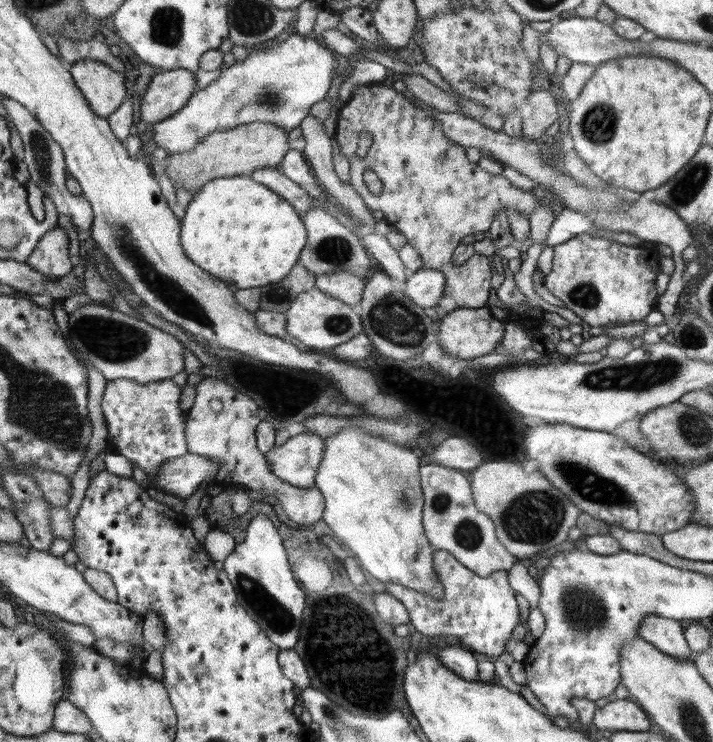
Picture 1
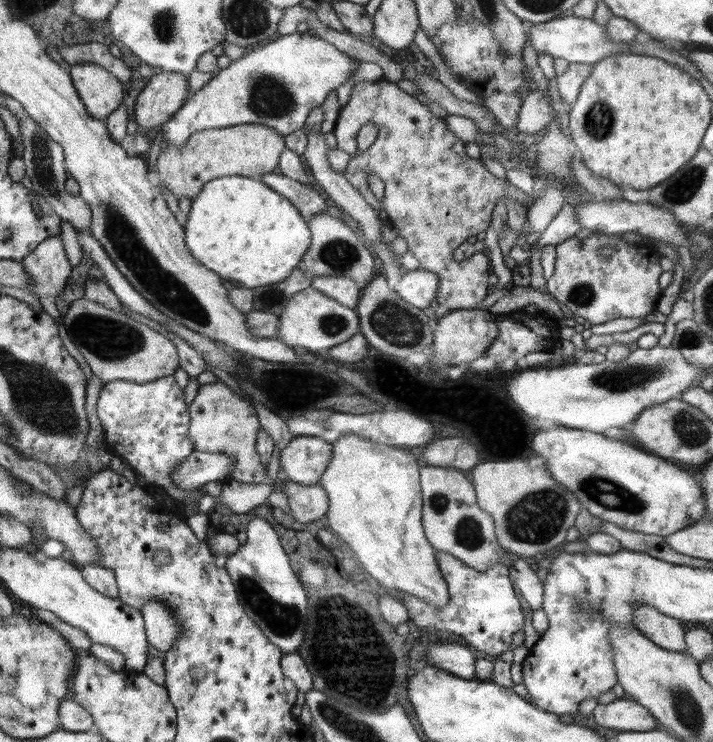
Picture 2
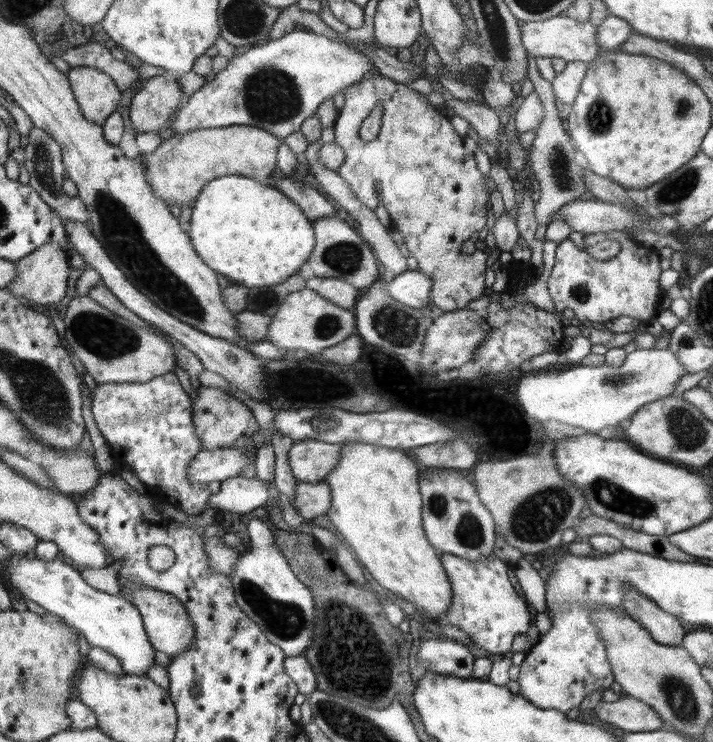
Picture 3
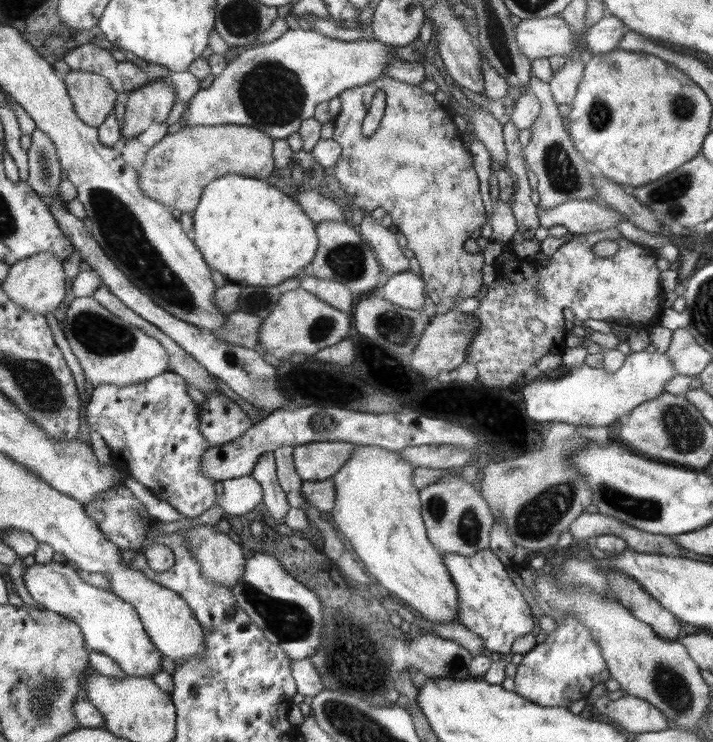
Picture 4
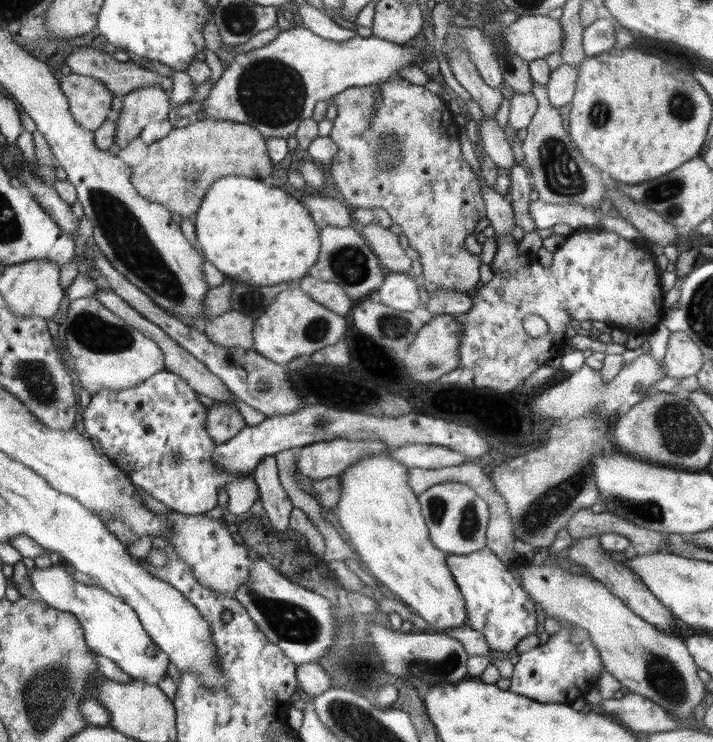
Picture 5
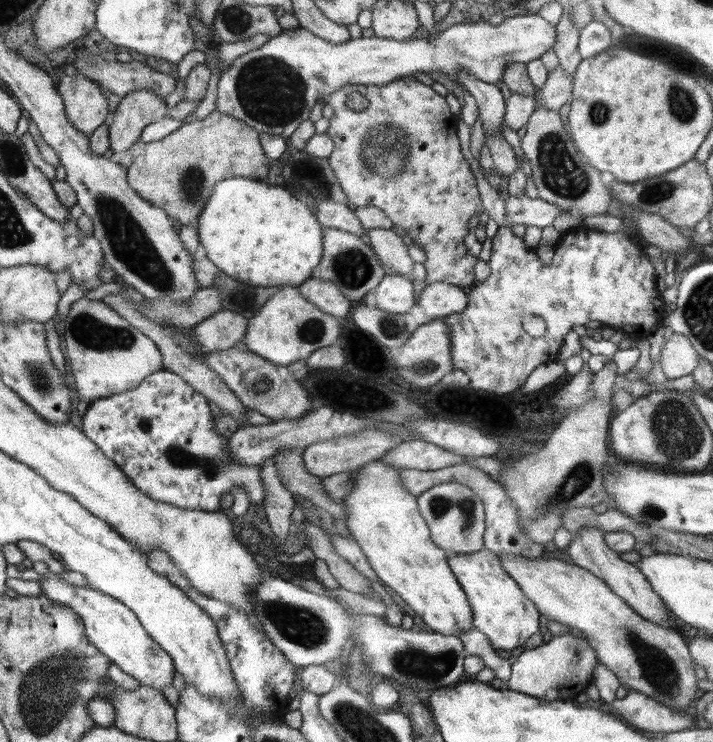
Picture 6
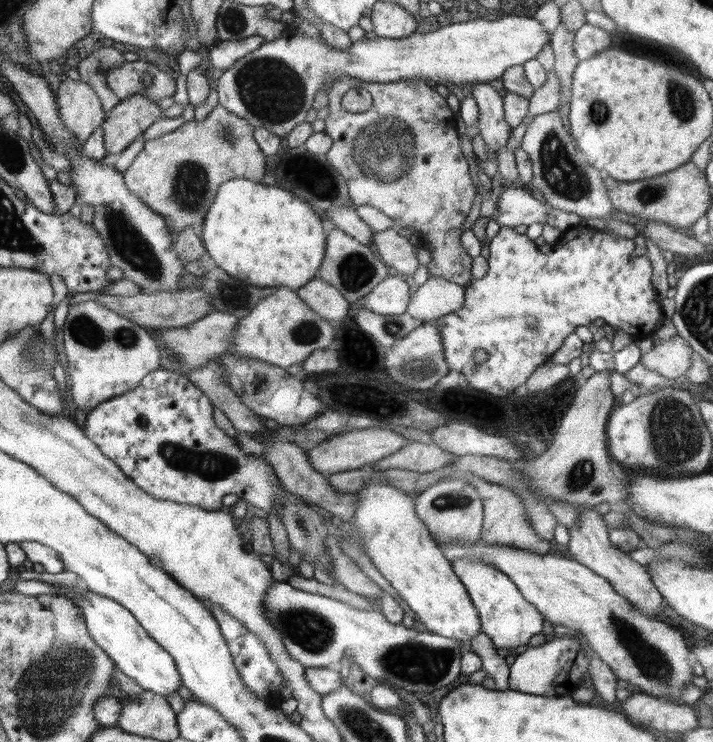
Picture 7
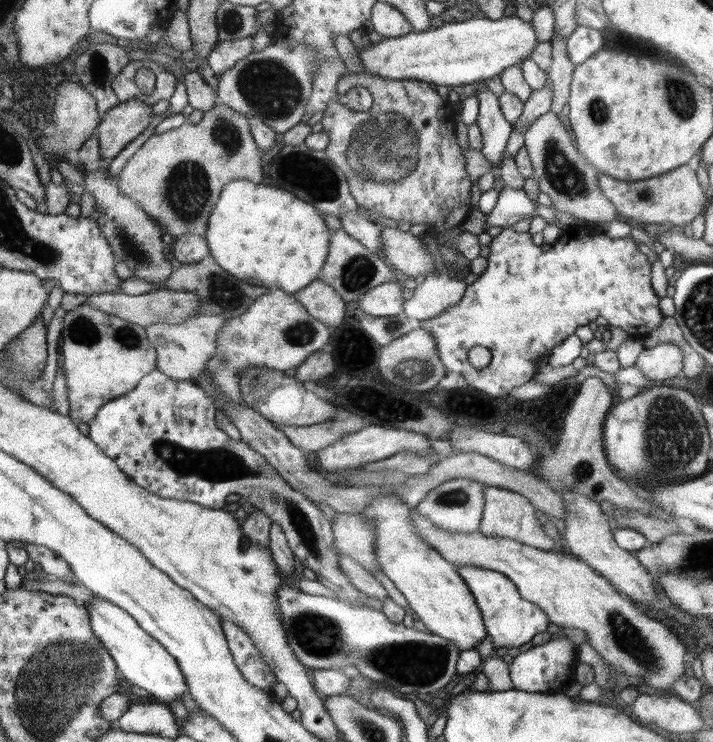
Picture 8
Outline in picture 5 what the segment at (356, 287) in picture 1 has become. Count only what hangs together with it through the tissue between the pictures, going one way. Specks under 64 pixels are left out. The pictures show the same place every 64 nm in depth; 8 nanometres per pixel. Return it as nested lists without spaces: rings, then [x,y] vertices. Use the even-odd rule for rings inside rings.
[[[307,275],[299,282],[300,290],[304,290],[314,302],[326,306],[330,312],[346,316],[353,305],[353,300],[332,281],[324,281],[317,277]]]

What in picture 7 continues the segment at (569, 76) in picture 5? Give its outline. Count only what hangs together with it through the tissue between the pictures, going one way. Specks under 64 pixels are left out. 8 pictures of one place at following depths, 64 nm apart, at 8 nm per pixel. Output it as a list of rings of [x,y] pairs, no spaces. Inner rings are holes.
[[[553,71],[547,73],[546,82],[537,89],[534,89],[533,95],[528,101],[528,115],[523,120],[525,125],[530,124],[534,116],[540,116],[544,113],[556,112],[560,103],[560,82]]]

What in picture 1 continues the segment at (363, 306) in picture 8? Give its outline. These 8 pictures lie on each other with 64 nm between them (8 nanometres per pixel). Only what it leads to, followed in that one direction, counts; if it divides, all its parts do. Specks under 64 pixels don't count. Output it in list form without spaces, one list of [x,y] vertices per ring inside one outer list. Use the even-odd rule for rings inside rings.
[[[419,269],[414,273],[409,273],[407,278],[406,283],[401,286],[404,294],[416,306],[433,312],[439,300],[444,296],[444,283],[446,283],[444,276],[436,270]]]

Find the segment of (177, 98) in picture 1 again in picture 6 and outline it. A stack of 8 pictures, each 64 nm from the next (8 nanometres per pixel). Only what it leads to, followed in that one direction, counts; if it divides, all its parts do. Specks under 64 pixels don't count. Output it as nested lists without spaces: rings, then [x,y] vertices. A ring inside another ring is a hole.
[[[152,90],[126,94],[107,121],[110,153],[129,150],[140,139],[148,124],[158,122],[166,116],[169,116],[166,102]]]

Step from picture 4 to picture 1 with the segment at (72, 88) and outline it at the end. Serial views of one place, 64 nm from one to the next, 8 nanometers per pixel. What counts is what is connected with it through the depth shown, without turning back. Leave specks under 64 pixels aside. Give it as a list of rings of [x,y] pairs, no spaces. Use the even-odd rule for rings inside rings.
[[[82,58],[68,69],[90,110],[100,118],[107,119],[127,97],[125,76],[98,60]]]

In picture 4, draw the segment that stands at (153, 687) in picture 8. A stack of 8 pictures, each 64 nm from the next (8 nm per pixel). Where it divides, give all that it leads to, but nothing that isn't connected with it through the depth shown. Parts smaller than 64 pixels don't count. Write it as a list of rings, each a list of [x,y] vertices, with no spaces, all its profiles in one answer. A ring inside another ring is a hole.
[[[53,560],[46,564],[36,562],[32,566],[25,565],[22,579],[28,593],[42,608],[78,623],[86,646],[110,656],[127,676],[153,679],[162,670],[163,654],[152,644],[136,609],[112,591],[84,582],[73,565]]]

